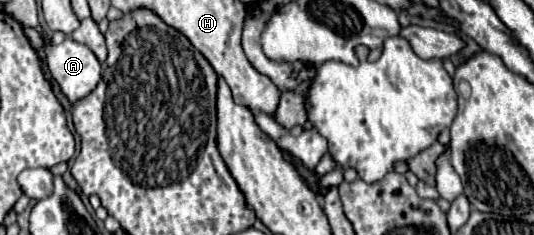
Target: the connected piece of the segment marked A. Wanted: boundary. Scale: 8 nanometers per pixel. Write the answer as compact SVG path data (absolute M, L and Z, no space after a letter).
M65 37L61 45L45 41L43 49L47 53L47 65L53 79L71 103L87 97L97 87L101 79L101 65L87 45Z

